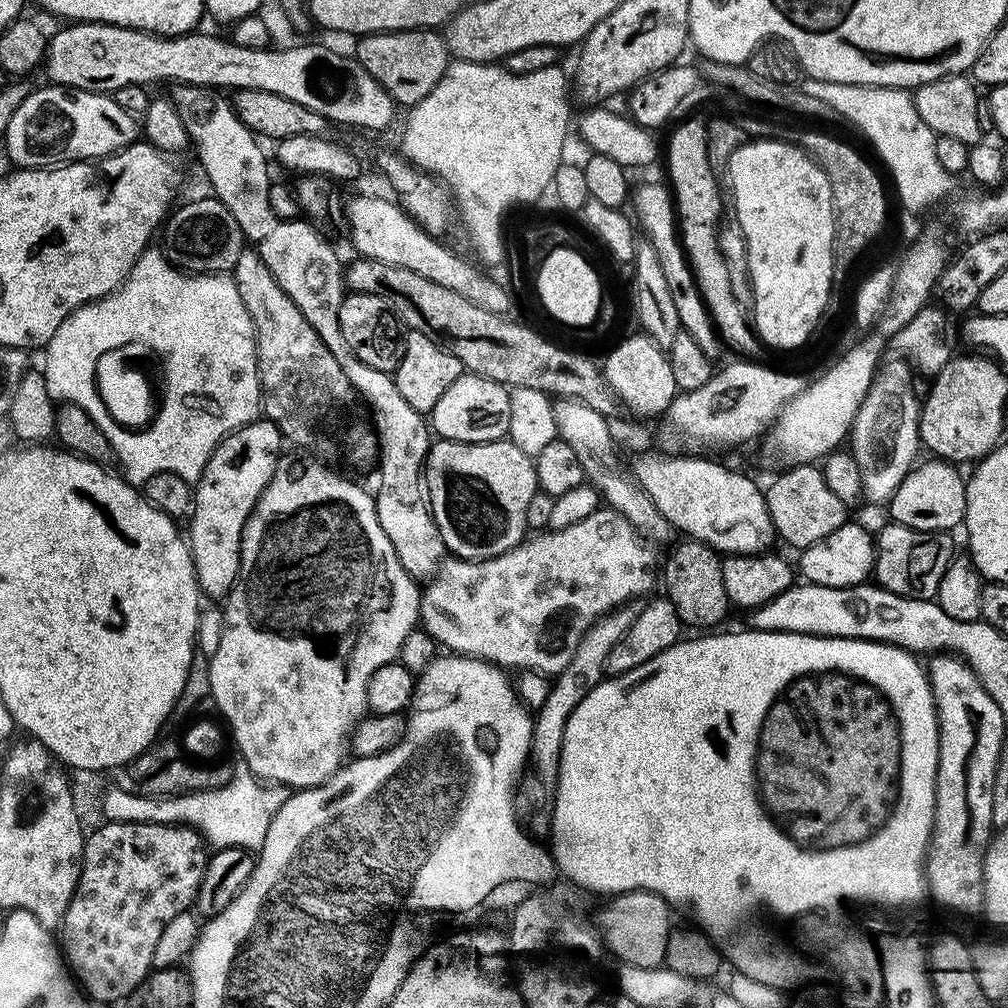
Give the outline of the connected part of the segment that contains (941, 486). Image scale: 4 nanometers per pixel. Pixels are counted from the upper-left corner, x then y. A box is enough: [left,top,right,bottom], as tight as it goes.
[886,458,966,532]

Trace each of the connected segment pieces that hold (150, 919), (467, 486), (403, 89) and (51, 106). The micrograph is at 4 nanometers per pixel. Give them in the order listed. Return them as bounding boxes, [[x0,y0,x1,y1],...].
[[58,822,210,1002],[422,438,538,560],[356,29,450,106],[2,83,142,168]]

